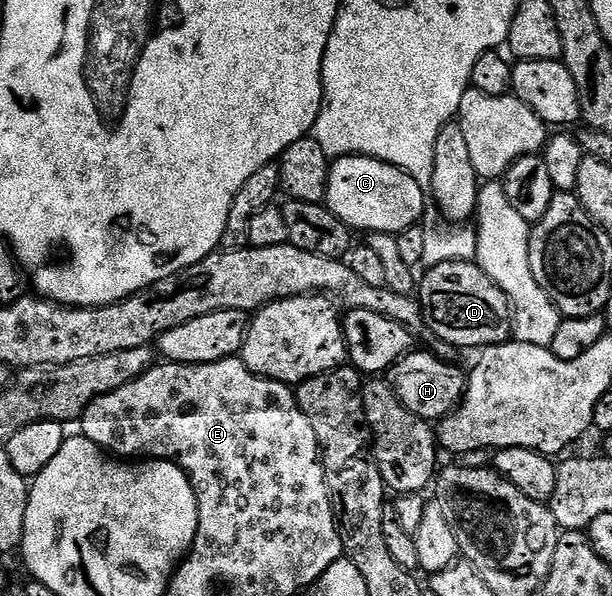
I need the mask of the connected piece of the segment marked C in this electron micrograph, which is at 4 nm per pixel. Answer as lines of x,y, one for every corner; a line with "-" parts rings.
344,155
342,159
332,160
324,204
331,213
335,213
335,217
339,217
339,221
346,223
354,232
397,235
408,227
416,227
422,222
421,218
425,215
425,197
427,201
426,188
421,186
417,176
408,175
395,165
366,155

